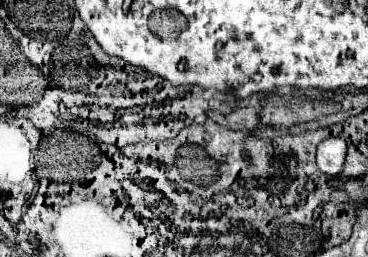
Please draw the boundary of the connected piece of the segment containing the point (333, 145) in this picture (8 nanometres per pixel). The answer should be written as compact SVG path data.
M327 138L317 146L317 166L321 172L337 176L343 170L347 142L343 138Z

